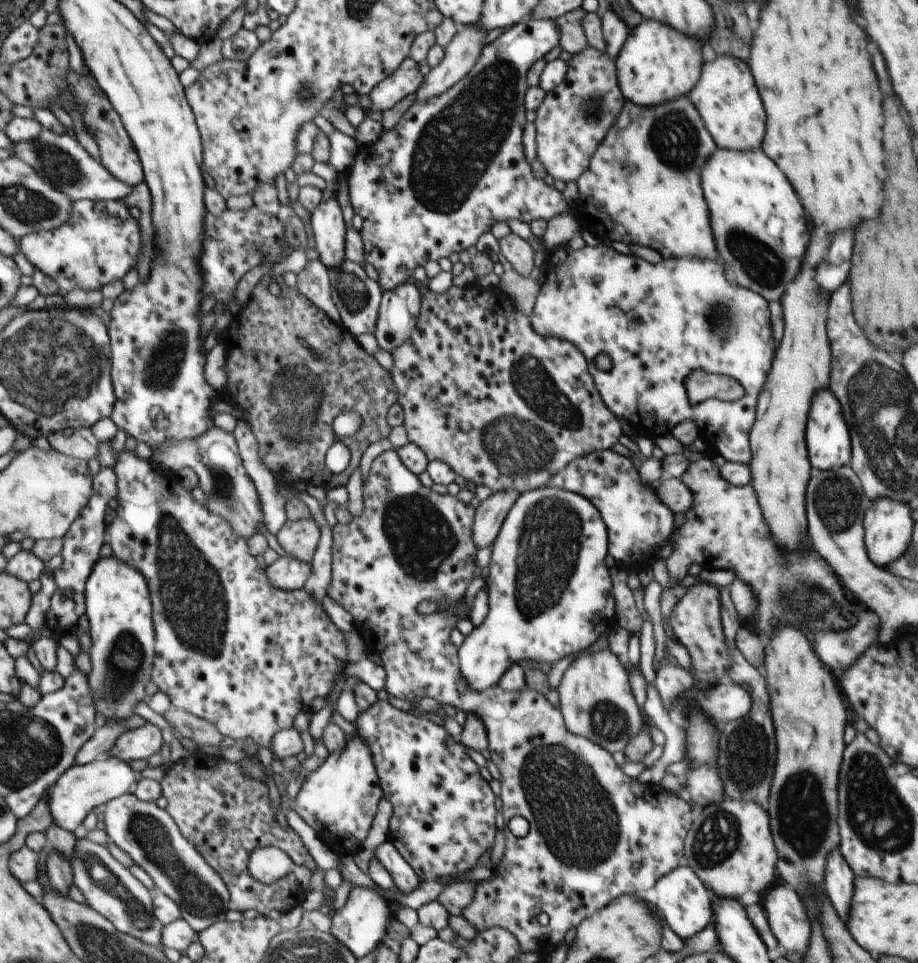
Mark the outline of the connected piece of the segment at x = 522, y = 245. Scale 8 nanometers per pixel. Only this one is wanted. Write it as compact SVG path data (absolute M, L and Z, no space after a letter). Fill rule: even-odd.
M511 233L498 240L500 252L504 258L512 264L512 268L528 278L534 269L534 251L527 240L520 238L517 234Z

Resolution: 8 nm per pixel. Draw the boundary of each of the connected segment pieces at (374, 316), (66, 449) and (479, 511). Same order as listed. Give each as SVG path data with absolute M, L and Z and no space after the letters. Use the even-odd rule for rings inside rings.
M348 259L344 260L340 266L334 266L334 270L328 270L328 277L329 286L332 288L332 300L340 313L341 324L355 338L361 334L374 334L383 297L379 284L367 276L360 264Z
M91 428L73 430L72 435L66 437L60 433L50 433L47 436L51 448L61 451L78 459L98 461L98 443Z
M500 490L492 493L475 508L472 542L476 548L486 548L493 544L518 496L518 490Z

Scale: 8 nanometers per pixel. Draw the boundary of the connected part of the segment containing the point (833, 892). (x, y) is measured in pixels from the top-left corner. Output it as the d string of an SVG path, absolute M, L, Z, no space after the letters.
M840 846L832 848L826 860L822 889L844 924L848 922L848 916L850 916L848 912L850 912L850 902L854 894L854 878L855 874L846 862L846 858L842 856Z

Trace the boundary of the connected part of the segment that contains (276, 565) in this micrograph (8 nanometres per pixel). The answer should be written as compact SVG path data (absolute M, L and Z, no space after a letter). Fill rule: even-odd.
M286 553L266 567L270 584L280 590L302 590L311 572L311 564Z

